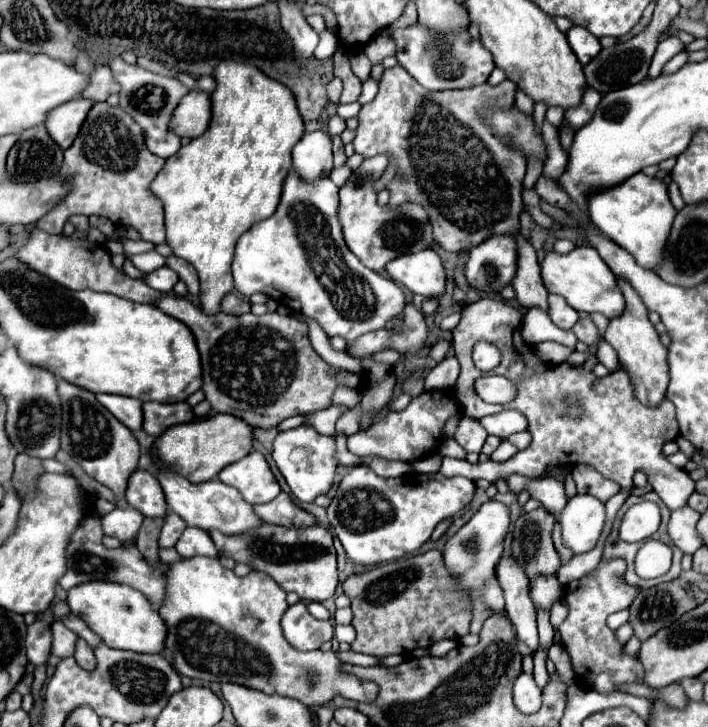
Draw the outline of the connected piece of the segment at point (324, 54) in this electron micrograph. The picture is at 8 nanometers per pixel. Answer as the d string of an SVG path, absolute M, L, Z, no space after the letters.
M325 29L319 34L319 44L314 51L314 56L318 59L326 59L334 55L337 50L338 37L329 29Z

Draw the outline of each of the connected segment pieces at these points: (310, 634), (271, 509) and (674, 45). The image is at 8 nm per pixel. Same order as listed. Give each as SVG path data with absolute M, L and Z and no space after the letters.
M296 602L286 610L282 616L282 630L286 640L296 650L316 650L324 642L332 640L334 626L330 620L316 620L312 614L308 614L308 608L304 602Z
M280 492L272 502L266 504L256 504L254 512L258 518L262 518L264 522L272 522L272 524L282 524L282 526L310 526L316 524L316 518L312 514L308 514L306 510L298 508L288 494Z
M674 36L664 38L664 40L658 44L658 50L656 50L654 58L652 58L652 64L650 64L650 72L648 72L648 76L650 76L650 78L660 76L664 64L666 64L672 56L676 56L678 52L682 52L682 50L684 50L684 44L682 44L678 38L674 38Z

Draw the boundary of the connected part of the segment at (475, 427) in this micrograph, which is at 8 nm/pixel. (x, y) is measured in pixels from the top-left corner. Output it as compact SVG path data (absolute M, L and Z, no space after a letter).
M464 416L456 434L454 434L454 440L462 440L466 452L480 452L484 442L486 442L486 436L488 434L484 434L478 420L472 420L472 418Z

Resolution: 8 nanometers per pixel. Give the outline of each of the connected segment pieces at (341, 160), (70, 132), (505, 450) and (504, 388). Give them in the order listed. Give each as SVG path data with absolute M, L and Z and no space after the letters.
M334 136L334 138L332 138L332 142L334 142L334 168L338 168L338 166L346 164L346 154L344 154L344 144L342 144L340 136Z
M76 98L72 102L66 102L64 106L58 106L56 110L52 110L52 114L48 114L44 124L48 126L48 132L52 134L52 138L56 138L56 144L60 148L66 150L68 146L72 146L92 106L94 106L92 100Z
M502 442L500 446L498 446L498 450L490 456L494 462L506 462L508 458L512 457L514 453L517 452L515 446L512 446L510 442Z
M482 376L476 380L476 392L484 402L490 404L508 404L516 398L516 386L504 376Z

